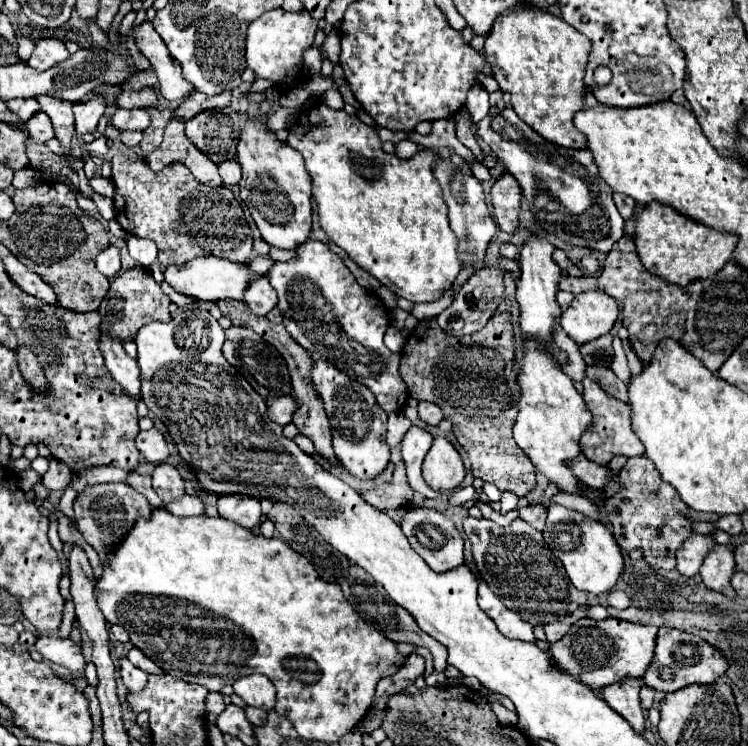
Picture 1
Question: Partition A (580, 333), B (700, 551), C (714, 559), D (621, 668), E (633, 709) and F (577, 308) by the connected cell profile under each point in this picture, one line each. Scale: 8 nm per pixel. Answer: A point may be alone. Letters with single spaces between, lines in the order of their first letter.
A F
B
C
D
E

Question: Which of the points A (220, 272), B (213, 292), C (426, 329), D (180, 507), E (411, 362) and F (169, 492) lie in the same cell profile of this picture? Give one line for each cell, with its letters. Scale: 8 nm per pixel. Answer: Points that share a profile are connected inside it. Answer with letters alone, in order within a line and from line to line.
A B
C E
D
F

